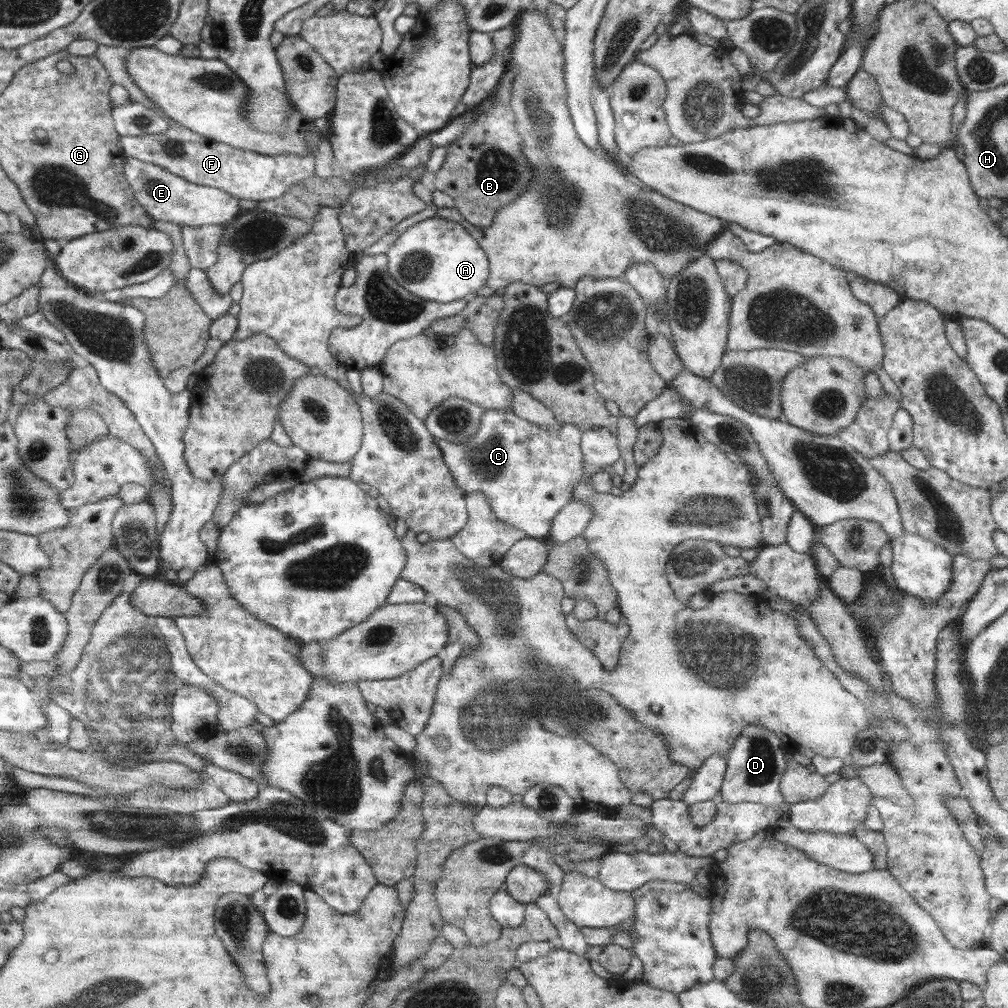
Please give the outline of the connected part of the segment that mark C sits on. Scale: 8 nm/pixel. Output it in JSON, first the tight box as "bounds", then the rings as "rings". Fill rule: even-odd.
{"bounds":[437,410,583,539],"rings":[[[488,410],[482,415],[478,432],[464,442],[437,440],[444,462],[455,483],[466,494],[484,493],[498,520],[524,531],[526,537],[543,539],[548,536],[553,518],[558,511],[571,502],[571,492],[581,481],[583,454],[581,431],[574,425],[563,426],[557,433],[529,423],[511,410]]]}

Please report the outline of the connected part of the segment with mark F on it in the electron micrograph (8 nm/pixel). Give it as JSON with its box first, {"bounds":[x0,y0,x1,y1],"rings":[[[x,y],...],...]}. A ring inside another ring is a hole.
{"bounds":[119,125,315,201],"rings":[[[182,125],[168,127],[162,134],[121,136],[119,147],[124,158],[130,156],[157,164],[188,182],[219,188],[242,200],[270,201],[280,198],[297,182],[315,175],[315,157],[310,154],[266,156],[211,141]]]}

